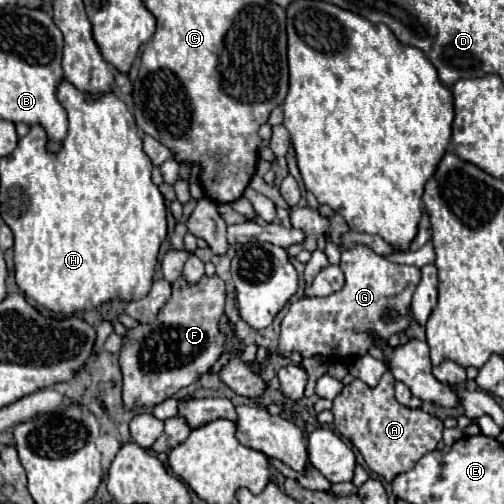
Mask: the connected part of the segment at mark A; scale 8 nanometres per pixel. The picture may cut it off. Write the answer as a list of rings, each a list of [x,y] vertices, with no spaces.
[[[389,370],[380,378],[376,388],[368,388],[362,380],[354,380],[336,396],[332,408],[336,430],[358,448],[368,468],[388,482],[392,482],[398,474],[412,470],[424,454],[436,450],[444,430],[442,420],[436,416],[426,414],[420,408],[410,410],[400,406],[394,398],[394,382],[396,380]]]

